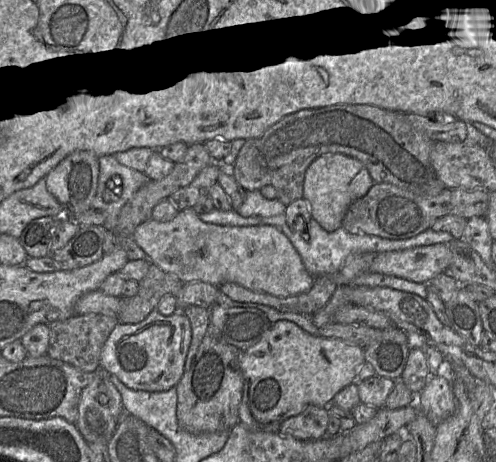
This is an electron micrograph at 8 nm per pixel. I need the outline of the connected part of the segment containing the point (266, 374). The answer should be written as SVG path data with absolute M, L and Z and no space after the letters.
M291 321L274 322L258 343L240 352L238 364L245 385L239 422L253 431L279 432L284 420L308 406L328 407L339 391L356 382L364 363L364 349L357 345L311 335Z

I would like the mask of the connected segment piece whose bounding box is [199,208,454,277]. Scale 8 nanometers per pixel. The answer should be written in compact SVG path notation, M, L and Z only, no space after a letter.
M213 209L209 213L199 215L199 218L207 223L213 223L223 226L255 226L255 225L272 225L279 228L291 241L295 249L301 256L301 259L305 265L307 271L314 277L334 274L340 271L343 263L348 256L353 254L362 253L380 253L387 251L400 251L418 246L426 246L438 243L445 243L452 241L454 237L445 231L434 231L428 229L419 233L418 235L408 238L408 239L388 239L371 234L353 234L345 230L343 227L336 229L333 232L328 232L322 228L322 226L313 218L309 220L306 227L306 233L294 231L286 221L285 213L271 216L249 216L243 217L238 213L237 210L231 209L228 211L222 211L218 209Z

